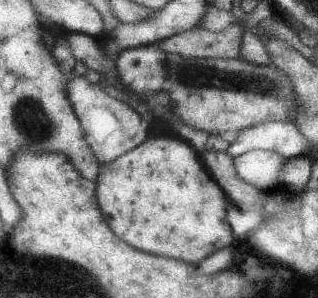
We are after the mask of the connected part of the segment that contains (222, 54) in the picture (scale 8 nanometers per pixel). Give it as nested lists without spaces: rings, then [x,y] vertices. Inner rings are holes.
[[[236,20],[217,33],[203,28],[185,30],[160,39],[157,46],[166,54],[184,58],[234,58],[239,53],[240,35],[241,27]]]

